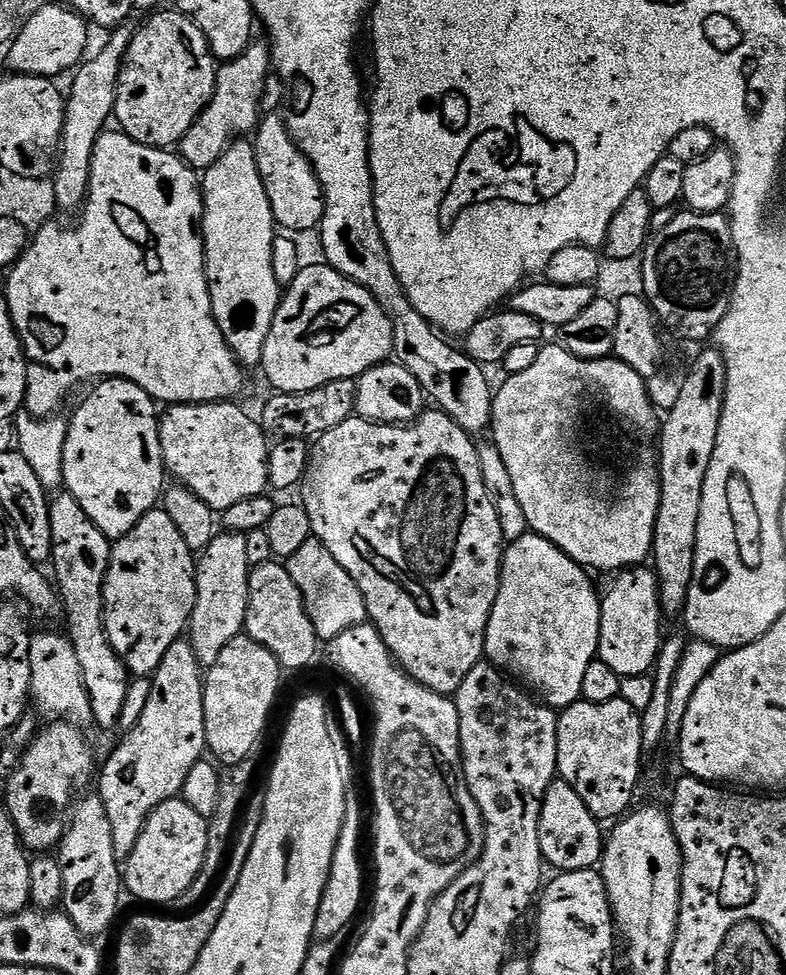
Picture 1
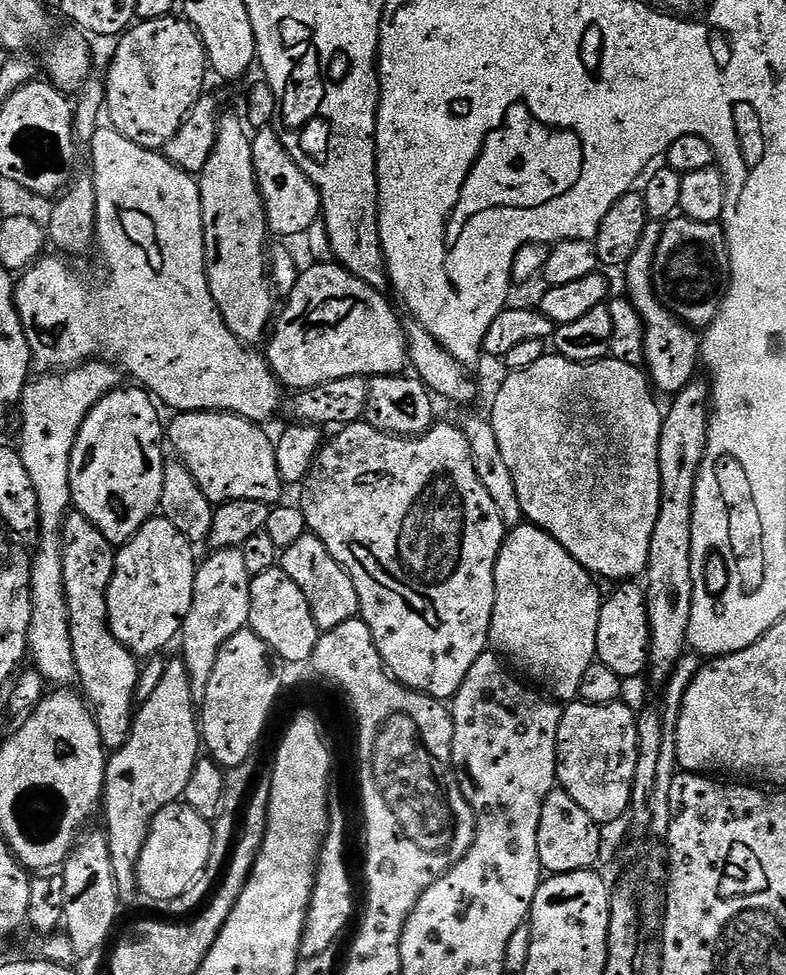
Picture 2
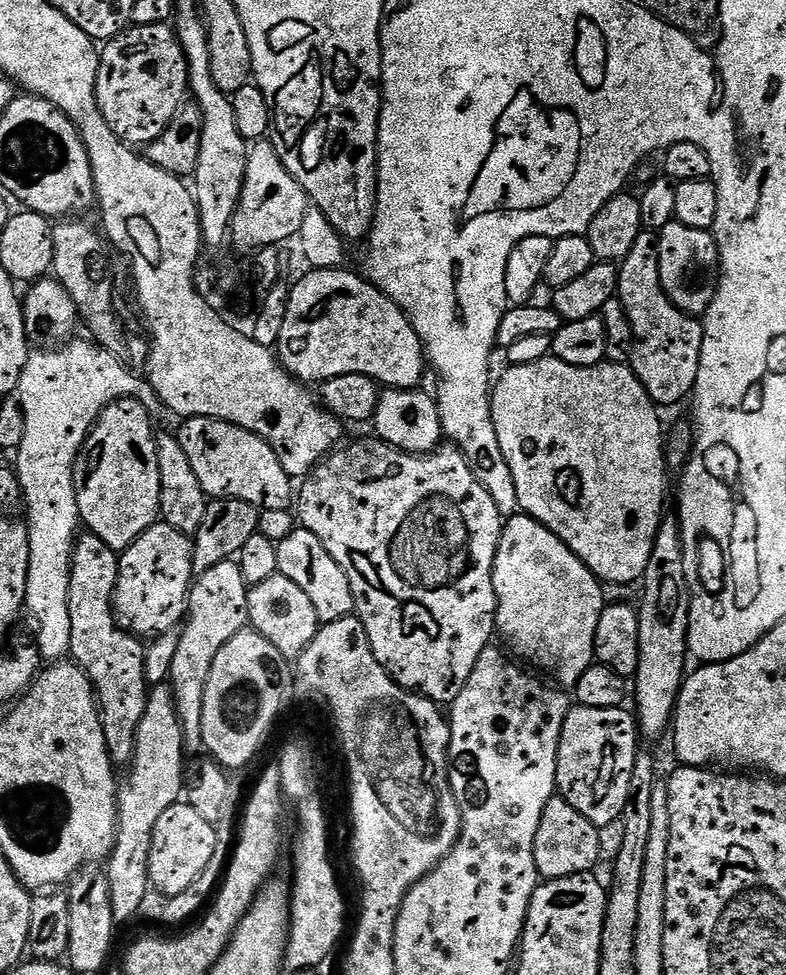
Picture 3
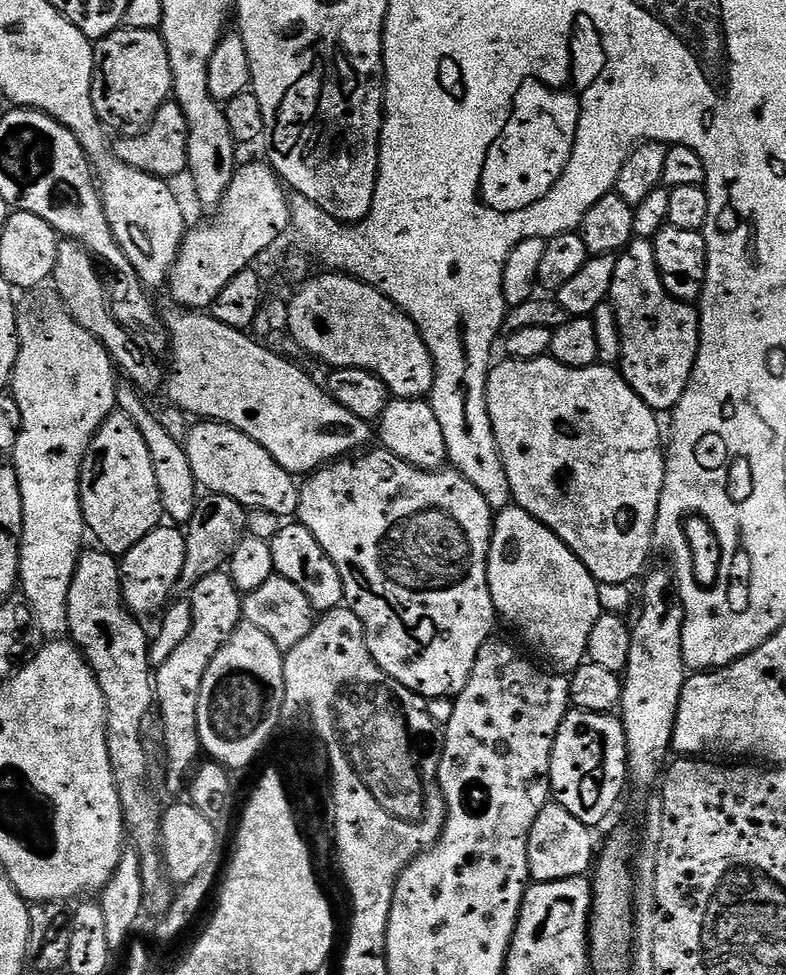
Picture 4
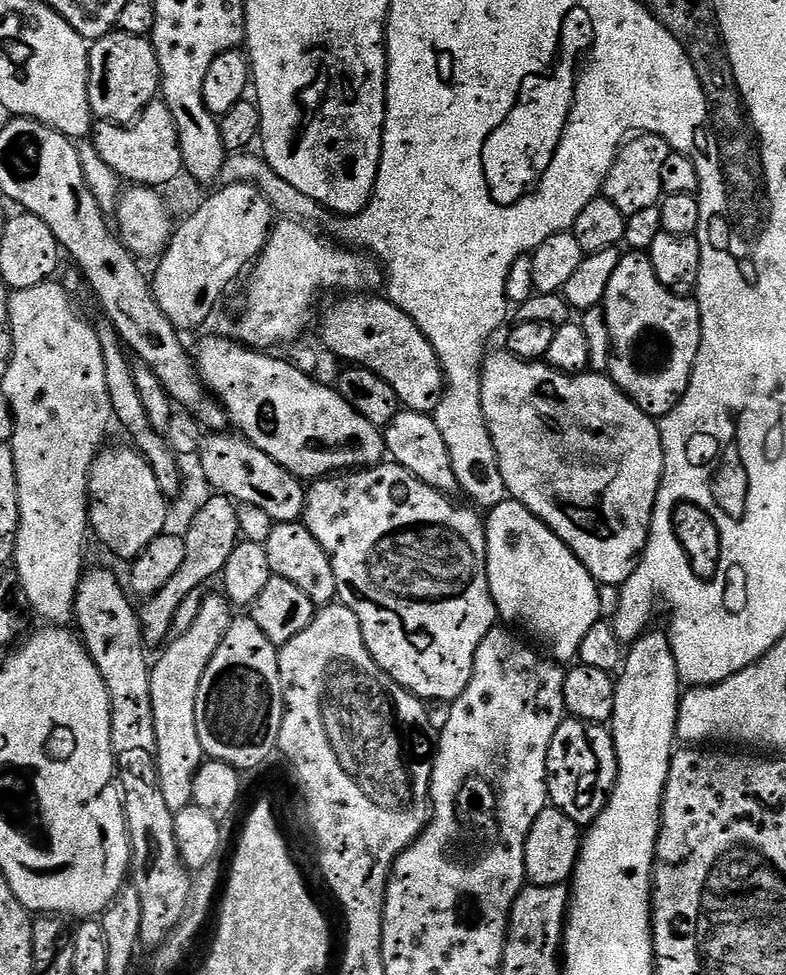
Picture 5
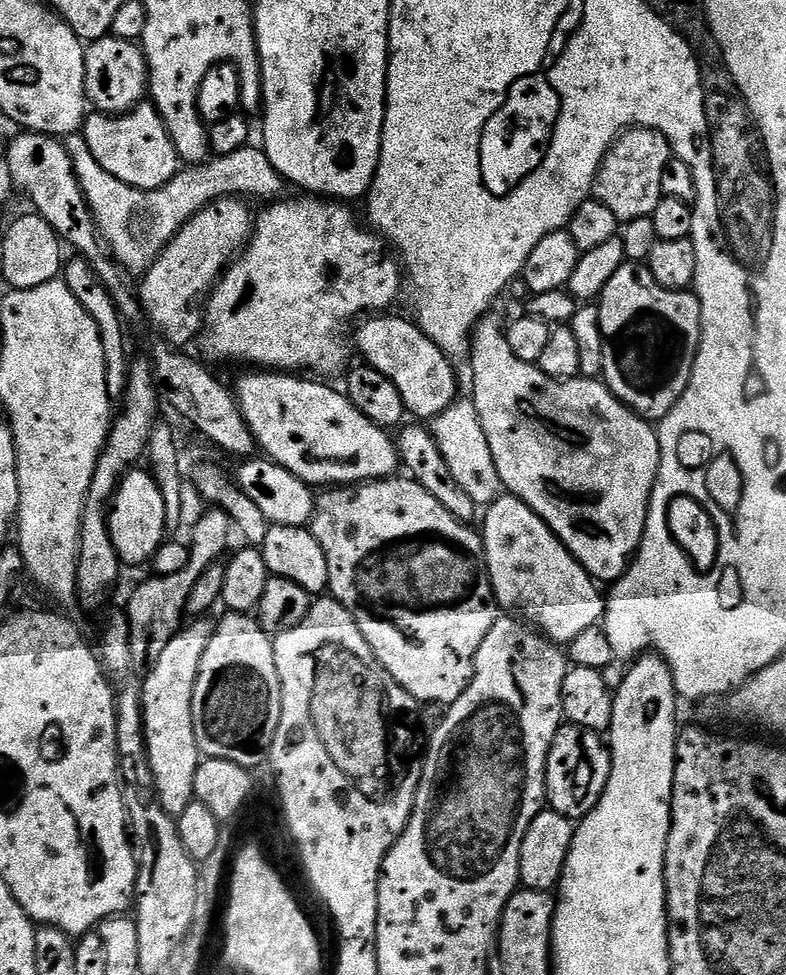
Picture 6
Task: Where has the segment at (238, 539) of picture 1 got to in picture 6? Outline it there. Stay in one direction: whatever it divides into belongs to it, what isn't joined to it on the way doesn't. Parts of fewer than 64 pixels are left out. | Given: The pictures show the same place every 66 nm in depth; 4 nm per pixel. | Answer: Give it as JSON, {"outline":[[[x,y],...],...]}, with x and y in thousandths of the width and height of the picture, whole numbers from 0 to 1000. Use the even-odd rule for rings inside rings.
{"outline":[[[249,634],[243,639],[230,643],[224,652],[216,654],[211,667],[206,667],[206,671],[201,671],[198,678],[187,686],[188,694],[181,697],[178,707],[193,807],[198,810],[206,831],[220,839],[229,838],[232,831],[247,824],[247,794],[252,794],[257,778],[252,757],[247,753],[244,725],[252,683],[257,683],[257,671],[262,671],[262,663],[267,663],[272,640],[265,634]]]}

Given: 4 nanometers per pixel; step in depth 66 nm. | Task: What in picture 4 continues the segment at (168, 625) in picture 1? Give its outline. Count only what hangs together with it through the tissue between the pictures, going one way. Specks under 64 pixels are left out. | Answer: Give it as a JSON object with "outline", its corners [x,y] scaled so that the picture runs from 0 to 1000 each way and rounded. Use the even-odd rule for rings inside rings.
{"outline":[[[205,539],[186,548],[153,574],[153,600],[163,625],[178,634],[197,633],[220,614],[219,606],[225,606],[232,581],[237,581],[237,549],[228,541]]]}

